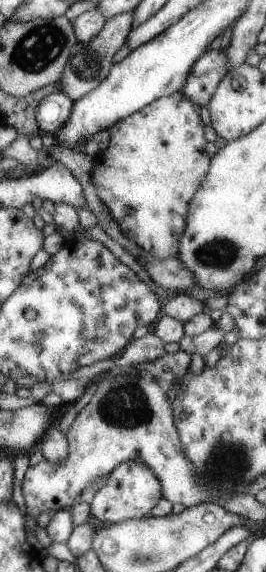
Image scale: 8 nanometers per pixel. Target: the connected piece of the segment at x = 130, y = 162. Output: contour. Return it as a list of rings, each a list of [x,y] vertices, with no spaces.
[[[174,92],[172,95],[159,97],[144,109],[107,129],[110,133],[110,145],[95,159],[91,181],[98,199],[108,207],[109,214],[118,223],[123,235],[132,239],[147,253],[152,253],[156,259],[178,258],[177,246],[186,227],[190,201],[207,176],[211,161],[206,152],[204,127],[199,105],[194,105],[194,101],[184,97],[184,93]]]

